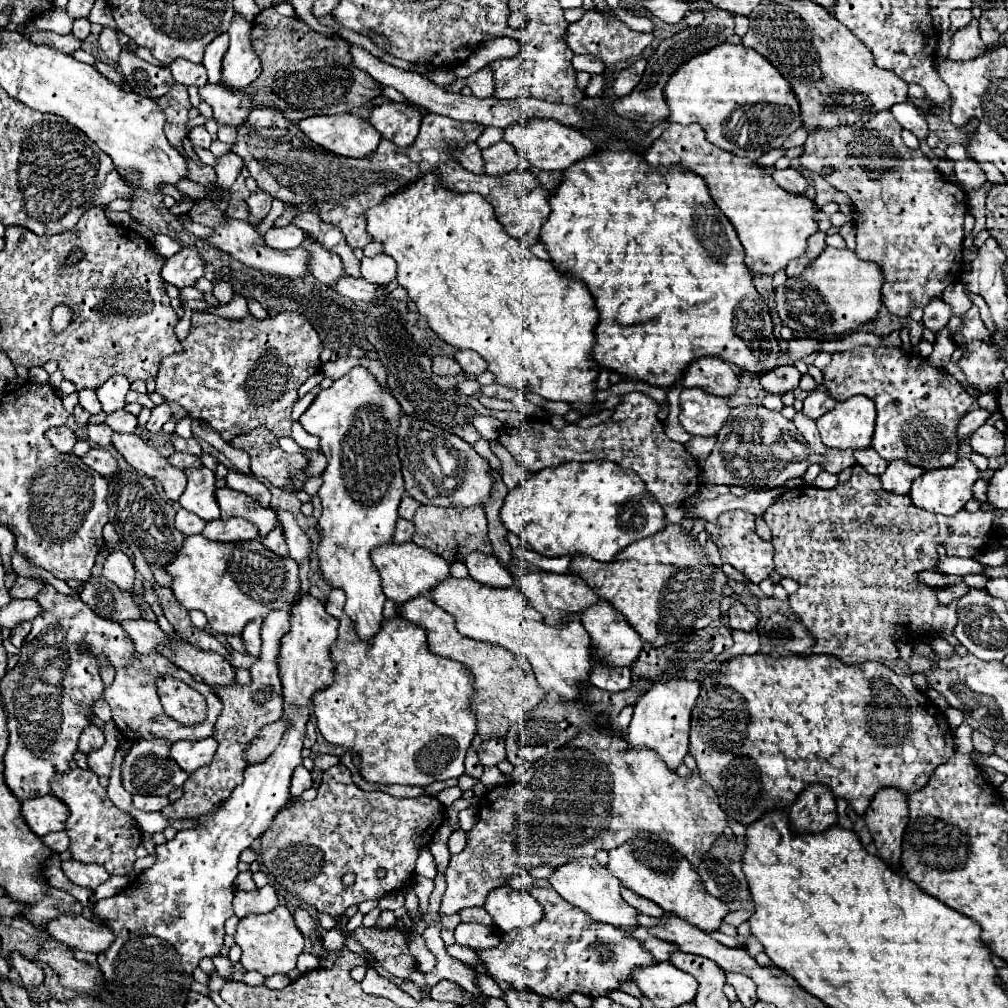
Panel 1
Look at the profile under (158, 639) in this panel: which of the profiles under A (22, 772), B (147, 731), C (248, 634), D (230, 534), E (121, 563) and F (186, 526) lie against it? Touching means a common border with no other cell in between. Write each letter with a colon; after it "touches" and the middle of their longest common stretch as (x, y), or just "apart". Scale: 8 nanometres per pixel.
A: touches (130, 639)
B: touches (148, 652)
C: apart
D: apart
E: apart
F: apart

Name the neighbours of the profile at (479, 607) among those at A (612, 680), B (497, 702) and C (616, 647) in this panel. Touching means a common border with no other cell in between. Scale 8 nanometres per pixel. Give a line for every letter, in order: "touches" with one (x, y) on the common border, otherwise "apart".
A: touches (589, 672)
B: touches (467, 635)
C: touches (588, 635)

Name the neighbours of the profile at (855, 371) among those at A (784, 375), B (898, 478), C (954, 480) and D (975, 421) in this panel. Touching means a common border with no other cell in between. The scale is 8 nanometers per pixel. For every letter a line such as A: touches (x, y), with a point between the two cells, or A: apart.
A: apart
B: touches (908, 462)
C: touches (942, 467)
D: touches (958, 422)

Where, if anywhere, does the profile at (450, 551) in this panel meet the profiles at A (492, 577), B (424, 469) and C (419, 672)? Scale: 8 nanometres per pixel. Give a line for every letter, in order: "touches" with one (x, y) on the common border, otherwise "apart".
A: touches (479, 552)
B: touches (451, 506)
C: apart

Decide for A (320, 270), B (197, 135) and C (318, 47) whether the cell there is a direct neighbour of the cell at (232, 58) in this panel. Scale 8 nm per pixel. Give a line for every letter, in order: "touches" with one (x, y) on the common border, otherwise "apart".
A: apart
B: apart
C: touches (250, 83)

